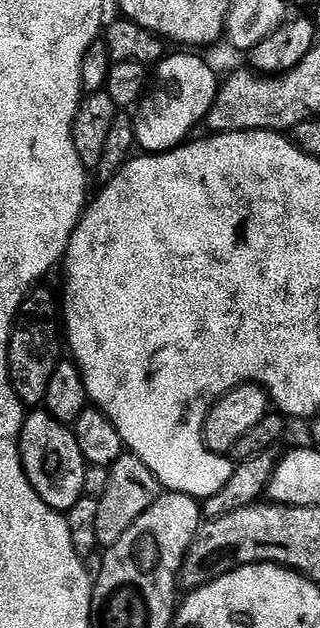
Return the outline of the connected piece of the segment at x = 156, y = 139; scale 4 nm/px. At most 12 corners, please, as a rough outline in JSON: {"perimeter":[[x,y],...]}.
{"perimeter":[[195,52],[154,67],[133,114],[135,145],[176,150],[221,82]]}

